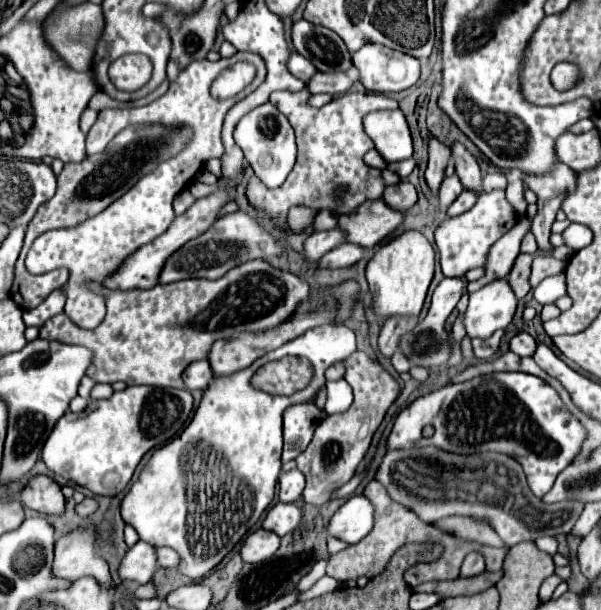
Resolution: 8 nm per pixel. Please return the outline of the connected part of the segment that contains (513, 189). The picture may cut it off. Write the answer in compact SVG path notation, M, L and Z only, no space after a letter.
M512 182L508 184L506 188L506 200L512 204L514 212L518 216L524 216L526 214L526 200L524 200L524 188L522 188L522 182Z

